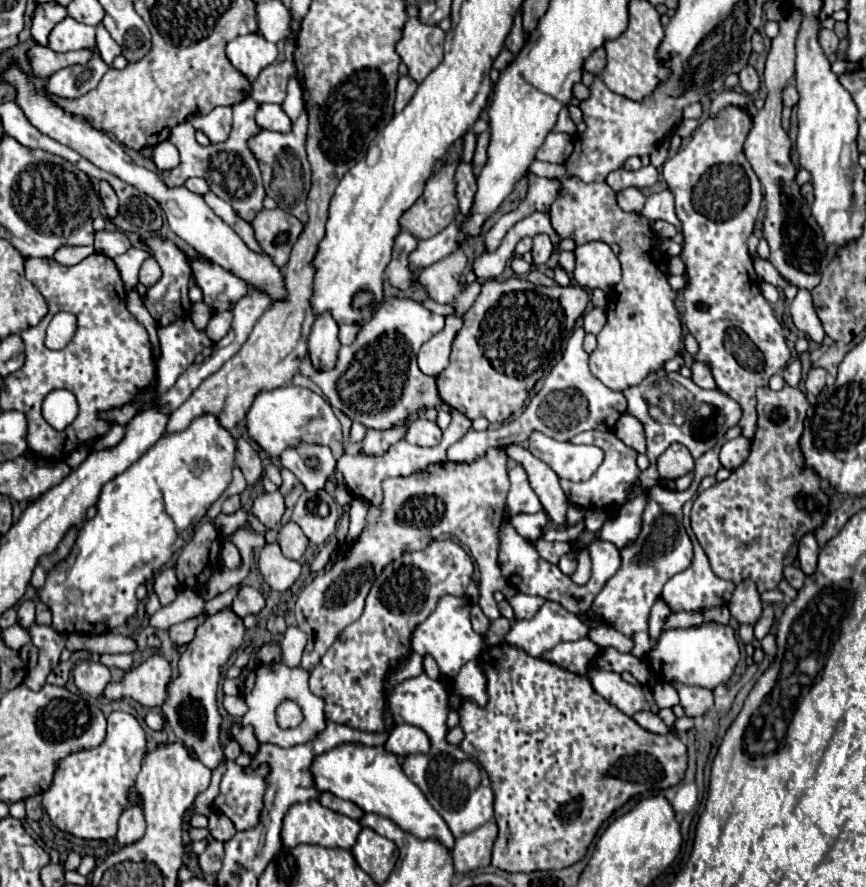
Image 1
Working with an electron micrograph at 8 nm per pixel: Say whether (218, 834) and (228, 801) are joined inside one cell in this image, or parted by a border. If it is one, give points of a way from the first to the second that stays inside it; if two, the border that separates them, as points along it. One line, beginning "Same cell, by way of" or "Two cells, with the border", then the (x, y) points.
Two cells, with the border (215, 810), (222, 812), (227, 818), (230, 818), (238, 831)

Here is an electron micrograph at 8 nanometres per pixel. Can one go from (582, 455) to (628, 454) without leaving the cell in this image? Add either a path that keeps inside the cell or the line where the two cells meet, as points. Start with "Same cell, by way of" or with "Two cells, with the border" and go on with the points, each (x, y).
Two cells, with the border (561, 478), (574, 483), (589, 480), (603, 463), (604, 454), (600, 448), (593, 445), (578, 445), (571, 441)

